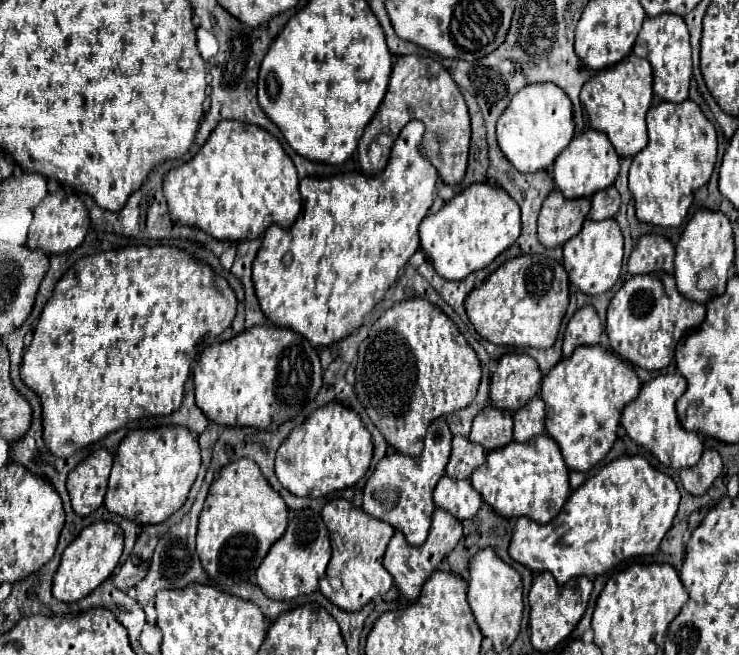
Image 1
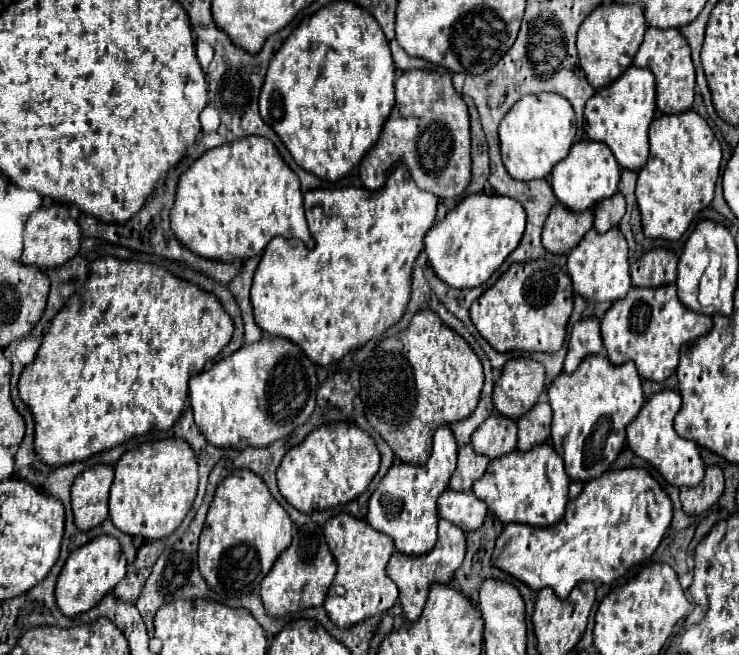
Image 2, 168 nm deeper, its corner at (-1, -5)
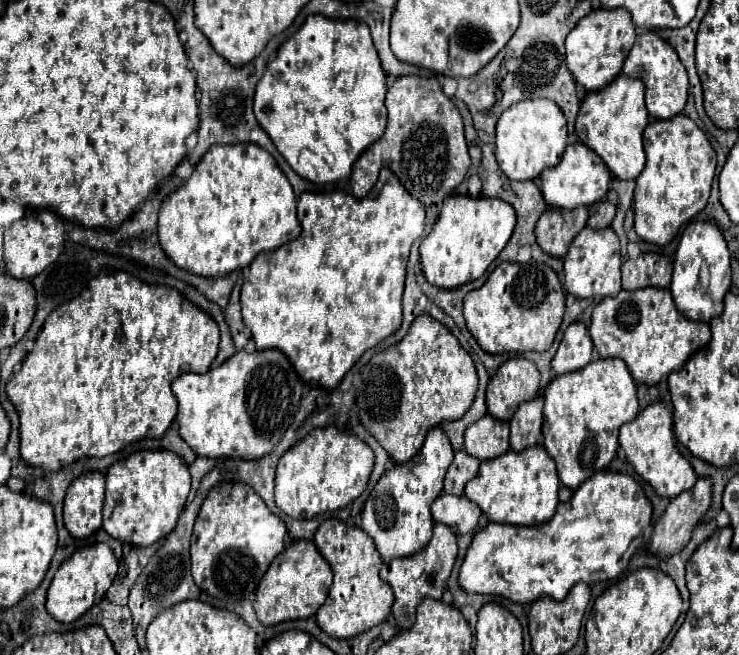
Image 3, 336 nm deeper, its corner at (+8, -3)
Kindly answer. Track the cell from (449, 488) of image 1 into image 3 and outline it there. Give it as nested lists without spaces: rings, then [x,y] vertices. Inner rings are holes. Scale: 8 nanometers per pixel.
[[[442,493],[432,503],[432,517],[436,523],[444,523],[456,535],[474,533],[478,527],[482,511],[466,495],[446,495]]]

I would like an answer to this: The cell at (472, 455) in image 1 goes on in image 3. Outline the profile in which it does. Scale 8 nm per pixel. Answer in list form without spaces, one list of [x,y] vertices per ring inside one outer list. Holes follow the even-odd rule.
[[[456,451],[454,461],[452,461],[452,465],[446,473],[446,479],[444,479],[444,493],[462,495],[464,485],[476,475],[478,467],[480,467],[478,459],[474,459],[466,451]]]

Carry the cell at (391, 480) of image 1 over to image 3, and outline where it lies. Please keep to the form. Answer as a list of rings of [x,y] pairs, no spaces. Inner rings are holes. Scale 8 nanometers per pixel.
[[[432,427],[418,457],[386,471],[376,483],[362,509],[362,529],[374,539],[382,561],[410,557],[430,543],[434,525],[430,505],[442,493],[442,481],[452,463],[452,457],[454,451],[446,433],[440,427]]]

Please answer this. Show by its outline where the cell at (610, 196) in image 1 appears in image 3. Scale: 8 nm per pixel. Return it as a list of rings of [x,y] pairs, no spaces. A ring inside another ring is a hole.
[[[598,201],[598,203],[590,205],[588,211],[590,211],[588,227],[592,227],[592,229],[604,229],[604,227],[612,225],[612,219],[616,215],[616,205],[612,205],[610,201]]]

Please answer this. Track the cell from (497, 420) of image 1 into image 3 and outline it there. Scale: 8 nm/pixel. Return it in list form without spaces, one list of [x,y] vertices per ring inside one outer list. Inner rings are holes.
[[[484,415],[466,429],[464,451],[468,455],[486,461],[494,459],[510,449],[510,429],[506,421],[500,421],[492,415]]]

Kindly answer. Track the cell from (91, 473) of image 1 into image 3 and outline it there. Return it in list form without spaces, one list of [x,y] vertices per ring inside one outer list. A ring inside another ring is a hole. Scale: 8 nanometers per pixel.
[[[98,471],[80,475],[64,499],[64,525],[76,539],[86,539],[102,527],[104,475]]]

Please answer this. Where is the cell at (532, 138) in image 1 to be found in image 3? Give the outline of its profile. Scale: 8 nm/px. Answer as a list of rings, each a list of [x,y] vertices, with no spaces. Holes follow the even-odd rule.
[[[528,99],[504,111],[496,123],[496,161],[512,181],[536,179],[542,169],[556,167],[566,149],[566,119],[560,107],[548,99]]]

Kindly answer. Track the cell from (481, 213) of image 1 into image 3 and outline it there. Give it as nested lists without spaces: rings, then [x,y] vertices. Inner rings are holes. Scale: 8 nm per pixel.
[[[452,195],[444,201],[440,217],[432,233],[420,243],[420,263],[428,283],[444,289],[460,287],[484,275],[488,265],[506,247],[516,225],[516,215],[510,203],[488,197]]]

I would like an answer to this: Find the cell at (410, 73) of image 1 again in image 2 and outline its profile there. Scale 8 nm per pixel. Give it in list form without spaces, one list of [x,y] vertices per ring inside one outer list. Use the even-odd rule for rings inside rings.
[[[411,69],[403,71],[395,81],[395,107],[385,121],[379,141],[365,153],[359,175],[367,189],[375,191],[387,181],[395,165],[405,163],[417,183],[417,187],[431,191],[437,197],[459,197],[471,181],[471,137],[469,137],[469,113],[461,95],[451,85],[451,73]]]

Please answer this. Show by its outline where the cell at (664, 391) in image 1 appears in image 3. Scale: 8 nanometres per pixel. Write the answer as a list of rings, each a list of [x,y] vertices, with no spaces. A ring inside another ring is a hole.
[[[662,401],[648,405],[646,409],[642,409],[638,413],[638,417],[634,421],[630,421],[628,425],[622,425],[620,447],[624,449],[626,459],[632,463],[634,471],[644,481],[648,481],[660,497],[672,499],[672,497],[692,489],[698,479],[692,465],[676,449],[676,443],[672,437],[672,415]]]

